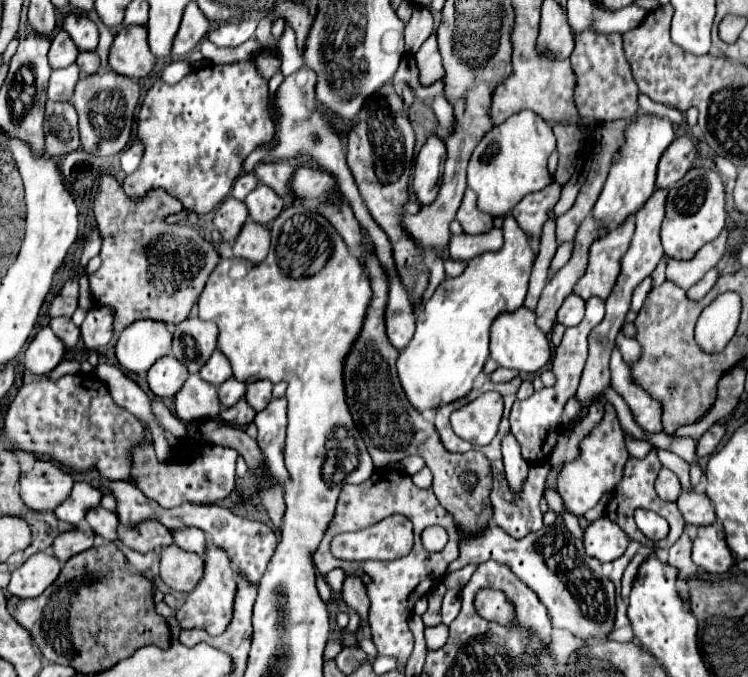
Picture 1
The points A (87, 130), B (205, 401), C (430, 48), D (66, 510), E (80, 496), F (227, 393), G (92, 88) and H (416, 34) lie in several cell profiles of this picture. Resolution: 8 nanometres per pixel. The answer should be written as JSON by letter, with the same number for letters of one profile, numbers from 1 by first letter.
{"A":1,"B":2,"C":3,"D":4,"E":4,"F":5,"G":1,"H":6}

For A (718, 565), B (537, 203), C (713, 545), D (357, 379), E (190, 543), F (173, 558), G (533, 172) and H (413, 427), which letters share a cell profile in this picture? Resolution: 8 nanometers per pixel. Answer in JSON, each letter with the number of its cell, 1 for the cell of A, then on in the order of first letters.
{"A":1,"B":2,"C":1,"D":3,"E":4,"F":5,"G":6,"H":3}

